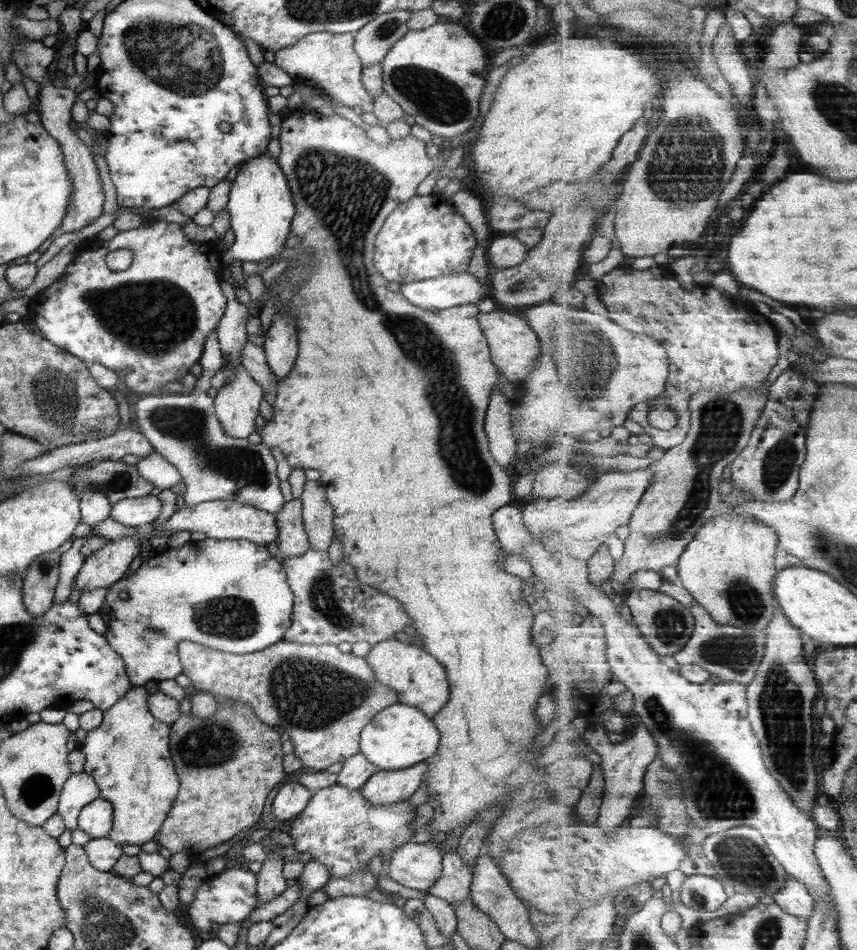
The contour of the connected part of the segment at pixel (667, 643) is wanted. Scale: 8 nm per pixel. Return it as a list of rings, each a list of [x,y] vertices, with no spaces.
[[[641,587],[628,588],[626,602],[631,610],[632,622],[640,628],[653,650],[660,655],[673,656],[686,648],[696,629],[696,618],[689,607],[658,590]]]

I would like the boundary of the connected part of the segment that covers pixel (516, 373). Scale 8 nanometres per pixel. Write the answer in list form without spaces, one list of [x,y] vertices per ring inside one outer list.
[[[491,311],[475,316],[488,344],[490,361],[504,379],[509,382],[520,381],[534,367],[539,341],[525,320],[504,311]]]

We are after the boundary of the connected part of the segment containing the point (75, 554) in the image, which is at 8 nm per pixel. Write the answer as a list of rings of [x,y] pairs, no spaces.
[[[89,531],[83,538],[76,538],[61,550],[59,568],[57,569],[57,584],[55,584],[53,589],[52,604],[57,605],[67,600],[70,591],[72,591],[73,580],[84,560],[84,557],[79,552],[79,548],[87,539],[91,539],[91,536],[94,535]]]

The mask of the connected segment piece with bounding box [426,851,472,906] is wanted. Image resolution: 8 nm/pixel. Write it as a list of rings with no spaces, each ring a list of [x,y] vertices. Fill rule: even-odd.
[[[449,851],[442,854],[440,877],[426,893],[453,906],[468,897],[471,880],[472,868],[461,860],[456,851]]]

